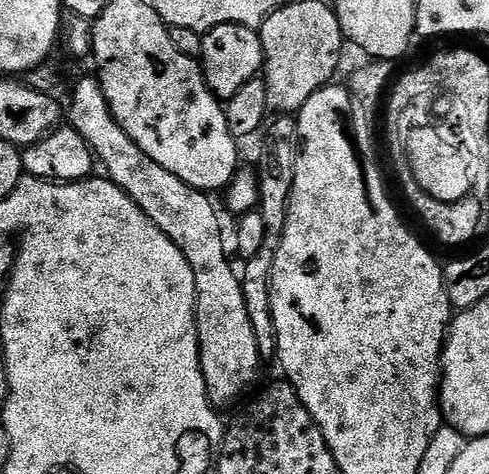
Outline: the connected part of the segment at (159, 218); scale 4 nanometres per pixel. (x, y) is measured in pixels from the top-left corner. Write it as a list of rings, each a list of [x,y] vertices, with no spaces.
[[[95,77],[84,78],[76,86],[76,99],[72,102],[72,107],[67,107],[67,121],[75,130],[88,142],[93,155],[97,159],[104,161],[103,173],[111,178],[166,236],[186,256],[186,264],[194,272],[194,284],[196,285],[196,327],[198,328],[198,344],[200,345],[200,367],[202,376],[206,380],[206,392],[213,406],[223,408],[231,402],[239,403],[241,399],[249,393],[248,385],[256,378],[256,373],[260,370],[262,359],[258,352],[258,340],[254,340],[254,324],[250,324],[250,312],[246,312],[246,296],[242,296],[242,284],[240,274],[232,271],[232,266],[228,263],[228,254],[224,251],[224,230],[220,227],[220,214],[216,211],[216,206],[211,202],[209,195],[198,188],[190,188],[174,172],[166,172],[162,164],[154,164],[126,132],[114,120],[110,108],[106,104],[106,96],[102,92],[99,81]]]

